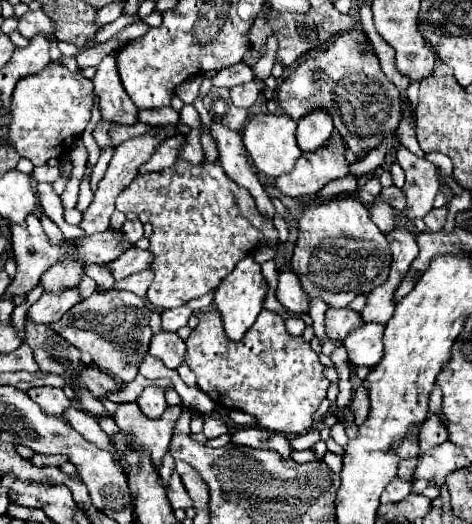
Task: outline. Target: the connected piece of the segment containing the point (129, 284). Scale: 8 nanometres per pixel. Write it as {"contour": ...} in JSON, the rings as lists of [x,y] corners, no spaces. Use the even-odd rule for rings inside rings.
{"contour":[[[146,269],[146,271],[134,273],[134,275],[118,281],[118,283],[116,283],[116,289],[126,289],[126,291],[136,293],[136,295],[140,295],[140,297],[144,299],[146,298],[146,292],[148,287],[150,287],[150,283],[152,283],[152,271]]]}

